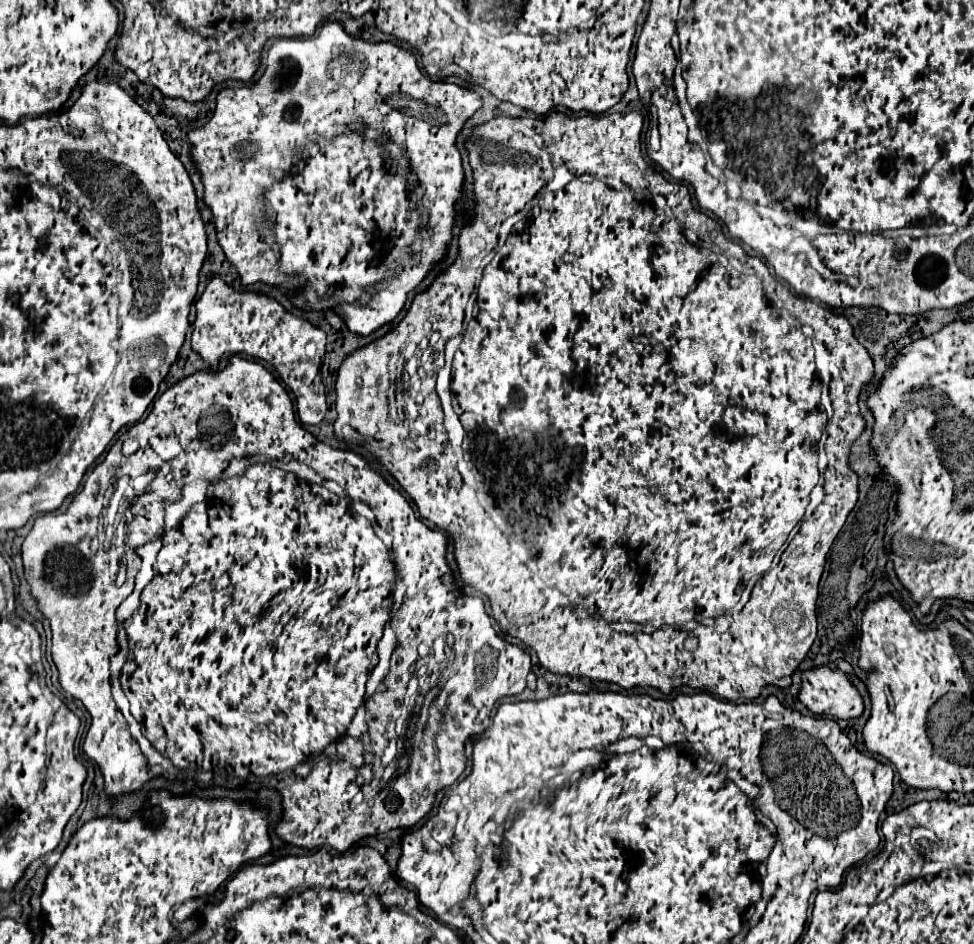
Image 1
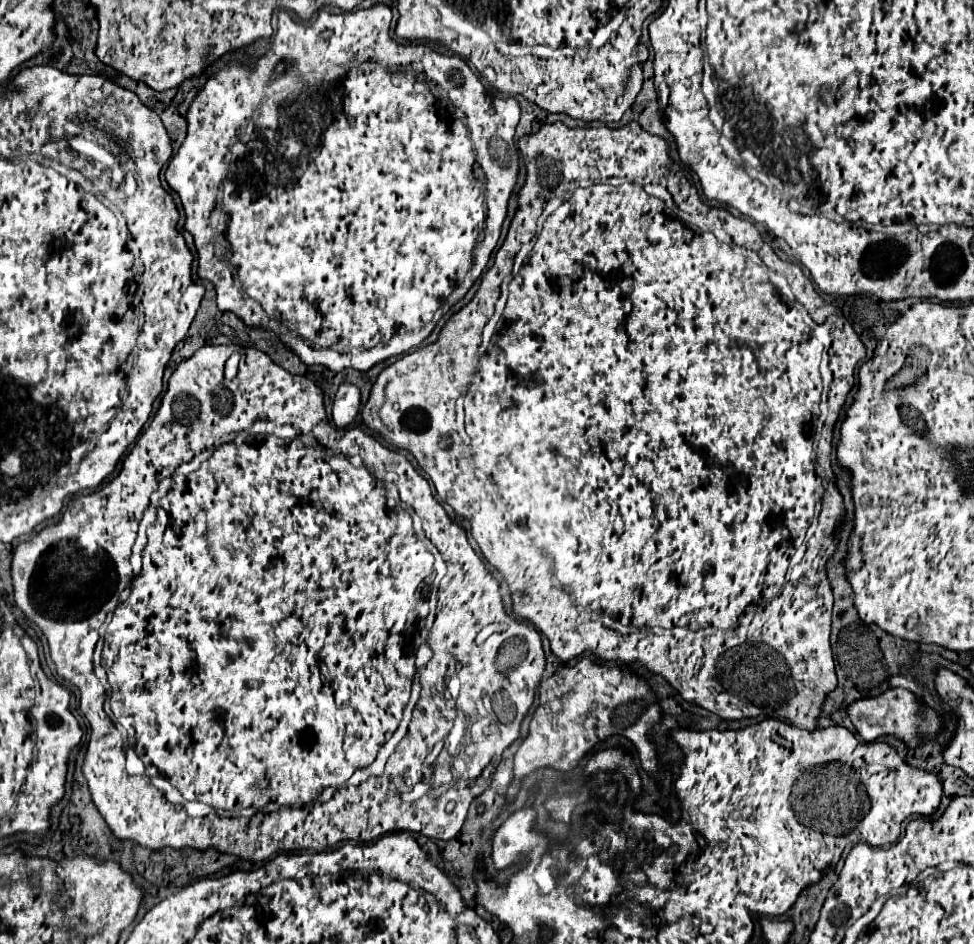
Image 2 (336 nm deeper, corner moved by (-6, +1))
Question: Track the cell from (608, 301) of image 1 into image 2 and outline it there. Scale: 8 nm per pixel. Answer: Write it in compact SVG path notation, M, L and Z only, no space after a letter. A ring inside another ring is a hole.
M557 121L557 123L551 123L551 125L543 125L543 127L541 127L541 129L539 129L539 131L537 131L537 133L531 133L531 135L523 135L523 137L521 137L521 139L519 139L519 141L517 141L517 147L519 147L519 151L521 151L521 155L523 155L523 163L525 163L525 169L527 169L527 177L525 177L525 183L523 183L523 187L521 187L521 189L519 189L519 193L517 193L517 201L519 201L519 209L517 209L517 213L515 213L515 217L513 217L513 221L511 221L511 225L509 225L509 233L507 233L507 237L505 237L505 241L503 241L503 245L501 245L501 247L499 247L499 251L497 251L497 253L495 253L495 263L493 263L493 265L491 265L491 267L489 267L489 269L487 269L487 271L485 271L485 273L483 273L483 277L481 277L481 285L479 285L479 289L477 289L477 293L475 293L475 295L473 295L473 299L471 299L471 301L469 301L469 303L467 303L467 305L465 305L465 307L463 307L463 309L459 309L459 311L457 311L457 313L455 313L455 315L451 315L451 319L449 319L449 321L447 321L447 323L445 323L445 327L443 327L443 329L441 329L441 333L439 333L439 339L437 339L437 343L433 343L433 345L427 345L427 347L425 347L425 349L421 349L421 351L417 351L417 353L407 353L407 355L403 355L403 357L401 357L401 359L397 359L397 361L395 361L395 363L391 363L391 365L387 365L387 367L385 367L385 369L383 369L383 371L381 371L381 373L379 373L379 377L377 377L377 381L375 381L375 383L373 383L373 389L371 389L371 393L369 393L369 399L367 399L367 403L365 403L365 407L363 407L363 409L361 409L361 419L363 419L363 423L365 423L365 425L367 425L367 427L369 427L369 429L373 429L373 431L377 431L377 433L379 433L379 435L381 435L381 437L383 437L383 439L385 439L385 441L387 441L387 443L389 443L389 445L395 445L395 447L397 447L397 449L405 449L405 451L409 451L409 453L411 453L411 455L413 455L413 457L415 457L415 459L417 459L417 463L419 463L419 465L421 465L421 467L423 467L423 469L425 469L425 471L427 471L427 475L429 475L429 479L431 479L431 481L433 481L433 485L435 485L435 489L437 489L437 495L439 495L439 499L443 499L443 501L445 501L445 503L449 503L449 505L451 505L451 507L453 507L453 511L455 511L455 513L457 513L457 515L459 515L459 517L463 517L463 519L465 519L465 521L467 521L467 523L469 523L469 527L471 527L471 533L473 533L473 539L475 539L475 541L477 541L477 545L479 545L479 549L481 549L481 553L483 553L483 555L485 555L485 559L487 559L487 561L489 561L489 563L491 563L491 565L493 565L493 567L495 567L495 569L497 569L497 571L499 571L499 573L501 573L501 575L503 575L503 579L505 579L505 581L507 581L507 585L509 585L509 589L511 589L511 599L513 599L513 613L515 613L515 615L519 615L519 617L523 617L523 619L527 619L527 621L529 621L529 623L531 623L531 625L535 625L535 629L539 629L539 631L541 631L541 633L543 633L543 635L545 635L545 637L547 637L547 639L549 639L549 641L551 641L551 651L553 651L553 655L555 655L555 657L557 657L557 659L559 659L559 661L563 661L563 663L567 663L567 661L571 661L571 659L575 659L575 657L581 657L581 655L583 655L583 653L591 653L591 655L595 655L595 657L597 657L597 659L601 659L601 661L621 661L621 663L623 663L623 665L627 665L627 667L631 667L631 665L633 665L633 663L639 663L639 665L643 665L643 667L645 667L645 669L647 669L647 671L651 671L651 673L653 673L653 675L661 675L661 677L663 677L663 679L667 679L667 683L669 683L669 685L671 685L671 687L673 687L673 689L675 689L675 691L677 691L677 693L679 693L679 695L681 695L681 697L683 697L683 699L685 699L685 701L689 701L689 703L695 703L695 705L699 705L699 707L703 707L703 709L707 709L707 711L711 711L711 713L715 713L715 715L719 715L719 717L721 717L721 719L743 719L743 717L759 717L759 715L765 715L765 717L777 717L777 719L787 719L787 721L789 721L789 723L793 723L793 725L797 725L797 727L801 727L801 729L815 729L815 727L817 727L817 717L819 717L819 711L821 711L821 701L823 701L823 697L825 697L825 693L829 693L829 691L833 691L833 687L837 687L837 677L835 677L835 663L833 663L833 655L831 655L831 643L829 643L829 633L831 633L831 607L833 607L833 595L831 595L831 585L829 585L829 579L827 579L827 561L829 561L829 559L831 559L831 557L833 557L833 553L835 553L835 551L837 551L837 543L839 543L839 541L837 541L837 533L835 533L835 531L837 531L837 525L839 525L839 521L843 521L843 519L845 519L845 503L843 503L843 495L841 495L841 493L839 493L839 489L837 489L837 479L835 479L835 475L833 475L833 467L831 467L831 439L833 439L833 427L835 427L835 421L837 421L837 417L839 417L839 411L841 411L841 407L843 407L843 405L845 405L845 397L847 397L847 393L849 393L849 391L851 391L851 389L853 389L853 385L855 385L855 377L853 377L853 375L855 375L855 365L857 365L857 363L859 363L859 361L861 361L861 359L863 359L863 357L865 357L865 345L863 345L863 343L861 343L861 339L859 339L859 337L857 337L857 333L855 333L855 331L853 331L853 327L851 327L851 325L849 325L849 323L847 323L847 321L845 321L845 319L843 319L843 317L839 317L839 319L837 319L837 313L831 313L831 315L829 315L829 319L827 319L827 321L826 321L826 322L825 322L825 323L821 323L821 321L813 321L813 317L811 317L811 315L809 315L809 311L807 311L807 309L805 309L805 305L803 305L803 303L801 303L801 301L797 301L797 293L795 293L795 291L797 291L797 289L803 289L803 287L807 287L807 283L805 283L805 281L811 281L811 280L810 280L810 279L808 279L808 278L807 278L807 277L806 277L806 276L805 276L805 275L804 275L804 274L803 274L803 272L802 272L802 270L801 270L801 267L799 267L799 266L798 266L798 265L795 265L795 264L793 264L793 263L791 263L791 262L789 262L789 261L788 261L788 262L787 262L787 261L784 261L784 260L782 260L782 259L780 259L780 258L779 258L779 257L777 257L777 255L775 255L775 253L773 253L773 249L771 249L771 247L769 247L769 245L767 245L767 243L763 243L763 239L761 239L761 233L759 233L759 231L757 231L757 227L755 227L755 225L753 225L753 223L749 223L749 221L743 221L743 219L737 219L737 217L733 217L733 215L731 215L731 213L729 213L729 211L725 211L725 209L711 209L711 207L707 207L707 205L703 205L703 213L699 213L699 211L697 211L697 209L695 209L695 207L689 207L689 199L687 199L687 201L685 201L685 209L681 209L681 207L679 207L679 205L677 205L677 203L675 203L675 201L673 201L673 199L671 199L671 203L667 203L667 199L663 199L663 197L655 197L655 195L649 195L649 193L647 193L647 191L645 191L645 189L643 189L643 187L649 187L649 185L653 185L653 183L655 183L655 187L661 187L661 185L667 185L667 181L669 181L669 179L671 179L671 175L675 175L675 173L673 173L673 171L675 171L675 169L679 169L679 167L677 167L677 165L675 165L675 163L673 163L673 161L671 161L671 159L669 159L669 147L667 147L667 143L665 143L665 141L663 141L663 139L661 139L661 137L657 137L657 135L651 135L651 133L647 133L647 131L645 131L645 129L643 129L643 127L641 127L641 125L639 125L639 123L637 123L637 121L635 121L635 125L631 125L631 123L627 123L627 125L625 125L625 127L621 127L621 129L609 129L609 127L587 127L587 129L581 129L581 127L577 127L577 129L569 129L569 127L565 127L565 125L563 125L563 123L559 123L559 121ZM601 167L604 167L604 169L601 169ZM551 179L553 179L553 183L557 183L557 195L559 195L559 193L567 193L567 191L573 191L573 189L575 189L575 191L573 191L573 195L572 195L572 192L569 192L569 193L567 193L567 194L566 194L566 196L565 196L565 197L563 197L563 198L560 198L560 199L559 199L559 200L558 200L558 199L557 199L557 198L551 198L551 199L549 199L549 197L555 197L555 193L553 193L553 189L539 189L539 183L549 183L549 181L551 181ZM583 179L589 179L589 180L583 180ZM567 181L569 181L569 183L567 183ZM579 181L580 181L580 183L579 183ZM625 182L631 182L631 183L625 183ZM594 183L606 183L606 184L610 184L610 185L591 185L591 184L594 184ZM633 183L635 183L635 185L633 185ZM579 184L580 184L580 186L581 186L581 187L579 187ZM621 184L623 184L623 185L621 185ZM639 184L640 184L640 185L639 185ZM590 185L591 185L591 187L589 187L589 186L590 186ZM641 185L642 185L642 186L643 186L643 187L641 187ZM613 186L616 186L616 187L613 187ZM617 186L619 186L619 187L617 187ZM570 198L571 198L571 199L570 199ZM547 199L549 199L549 200L548 200L548 201L547 201ZM568 200L569 200L569 201L568 201ZM545 201L547 201L547 202L546 202L546 206L545 206L545 208L544 208L544 210L543 210L543 205L545 205ZM564 202L565 202L565 203L564 203ZM562 204L563 204L563 205L562 205ZM687 209L689 209L689 211L687 211ZM554 210L555 210L555 211L554 211ZM542 211L543 211L543 213L542 213ZM552 212L553 212L553 213L552 213ZM541 214L542 214L542 215L541 215ZM550 214L551 214L551 215L550 215ZM540 216L541 216L541 219L540 219L540 218L539 218L539 217L540 217ZM548 216L549 216L549 217L548 217ZM538 218L539 218L539 219L538 219ZM546 218L547 218L547 219L546 219ZM537 220L538 220L538 221L537 221ZM536 222L537 222L537 224L538 224L538 223L539 223L539 222L545 222L545 223L543 223L543 229L541 229L541 230L537 230L537 227L536 227ZM535 229L536 229L536 231L535 231ZM534 232L535 232L535 234L534 234ZM540 232L541 232L541 233L540 233ZM538 233L539 233L539 237L537 237L537 235L538 235ZM533 234L534 234L534 236L533 236ZM532 237L535 237L535 240L536 240L536 237L537 237L537 241L535 241L535 245L533 245L533 249L531 249L531 253L529 253L529 255L527 255L527 257L525 257L525 261L523 261L523 267L521 267L521 271L519 271L519 273L517 273L517 277L513 277L513 281L511 281L511 283L509 283L509 299L507 299L507 305L505 305L505 311L503 311L503 315L501 315L501 327L499 327L499 329L497 329L497 333L505 333L505 335L503 335L503 337L501 337L501 339L499 339L499 341L497 341L497 349L495 349L495 351L491 351L491 353L489 353L489 351L487 351L487 353L485 353L485 355L481 355L481 359L479 359L479 353L477 353L477 347L479 347L479 343L481 343L481 331L483 331L483 327L485 327L485 325L487 325L487 321L489 321L489 317L491 317L491 315L493 315L493 307L495 307L495 303L497 303L497 297L499 297L499 287L501 287L501 283L503 283L503 279L505 279L505 277L507 277L507 275L509 275L509 273L511 273L511 267L513 267L513 257L515 257L515 253L517 253L517 251L519 251L519 250L520 250L520 248L521 248L521 246L522 246L522 245L523 245L523 244L525 244L525 243L527 243L527 242L529 242L529 241L530 241L530 240L531 240L531 239L532 239ZM757 255L759 255L759 257L757 257ZM767 267L769 267L769 269L767 269ZM627 277L629 277L629 287L623 287L623 283L621 283L621 279L627 279ZM615 279L617 279L617 283L615 283ZM627 289L629 289L629 291L627 291ZM832 324L833 324L833 327L832 327ZM539 329L543 329L543 333L539 333ZM830 338L831 338L831 341L830 341ZM826 339L827 339L827 340L826 340ZM826 342L827 342L827 343L826 343ZM830 342L831 342L831 344L830 344ZM826 345L831 345L831 351L829 351L829 349L825 349L825 346L826 346ZM823 352L825 352L825 353L826 353L826 354L823 354ZM822 354L823 354L823 355L826 355L826 356L822 356ZM830 357L831 357L831 369L830 369L830 367L829 367L829 362L830 362ZM821 359L822 359L822 360L821 360ZM477 361L479 361L479 363L477 363ZM820 363L821 363L821 365L820 365ZM477 365L479 365L479 371L477 371L477 373L475 373L475 367L477 367ZM819 368L820 368L820 372L819 372ZM832 371L833 371L833 373L832 373ZM473 375L475 375L475 377L473 377ZM821 376L822 376L822 381L823 381L823 392L822 392L822 395L821 395ZM472 380L473 380L473 383L472 383ZM470 385L471 385L471 387L469 387L469 386L470 386ZM468 389L469 389L469 391L468 391ZM463 393L465 393L465 421L463 421L463 413L461 413L461 411L459 411L459 409L455 409L455 401L457 401L457 399L459 399L459 397L461 397L461 395L463 395ZM819 401L825 401L825 405L826 405L826 407L827 407L827 409L828 409L828 410L829 410L829 412L828 412L828 415L829 415L829 417L827 417L827 423L825 423L825 433L823 433L823 437L821 437L821 441L819 441L819 461L821 461L821 465L823 465L823 467L825 467L825 471L829 471L829 485L827 485L827 489L825 489L825 495L823 495L823 483L821 483L821 479L819 479L819 477L817 477L817 473L815 473L815 461L817 461L817 459L815 459L815 457L817 457L817 455L815 455L815 449L813 449L813 421L815 421L815 419L817 419L817 417L819 417ZM456 415L457 415L457 423L456 423ZM465 429L467 429L467 433L466 433L466 431L465 431ZM468 435L469 435L469 436L468 436ZM469 437L471 437L471 439L470 439L470 438L469 438ZM431 467L435 467L435 469L431 469ZM479 471L483 471L483 473L479 473ZM489 475L491 475L491 477L489 477ZM537 475L539 475L539 481L537 481L537 479L535 479L535 477L537 477ZM821 495L823 495L823 509L821 509L821 502L818 502L818 503L817 503L817 501L819 501L819 499L821 499ZM815 505L816 505L816 506L815 506ZM820 510L821 510L821 513L819 513L819 512L820 512ZM813 511L815 511L815 513L813 513ZM815 514L816 514L816 515L818 515L818 514L819 514L819 517L817 517L817 523L819 523L819 525L817 525L817 531L815 531L815 533L813 533L813 537L811 537L811 539L809 539L809 543L807 543L807 551L805 551L805 557L803 557L803 559L801 559L801 563L799 563L799 565L795 565L795 567L793 567L793 569L791 569L791 575L789 575L789 581L787 581L787 583L785 583L785 573L787 573L787 567L789 567L789 559L791 559L791 557L793 557L793 553L795 553L795 551L797 551L797 547L799 547L799 545L801 545L801 543L803 543L803 539L805 539L805 531L807 531L807 527L809 527L809 525L811 525L811 521L813 521L813 515L815 515ZM783 583L785 583L785 587L783 587ZM781 587L783 587L783 589L781 589ZM779 591L781 591L781 593L779 593ZM775 595L777 595L777 597L775 597ZM765 599L771 599L771 601L765 601ZM759 605L765 605L765 607L763 607L763 611L761 611L761 613L759 613L759 615L757 615L757 613L755 613L755 615L753 615L753 619L751 619L751 623L749 623L749 625L747 625L747 627L745 627L745 639L743 639L743 637L741 637L741 633L739 633L739 627L741 627L741 625L737 625L737 623L739 623L739 619L741 619L741 617L743 617L743 615L745 615L745 613L747 613L747 611L751 611L751 609L755 609L755 611L757 611L757 609L759 609ZM707 625L709 625L709 629L703 629L703 627L707 627ZM713 625L715 625L715 627L717 627L717 629L715 629L715 627L713 627ZM733 625L737 625L737 627L735 627L735 629L729 629L729 627L733 627ZM723 629L727 629L727 633L723 633ZM739 645L741 645L741 647L739 647Z

